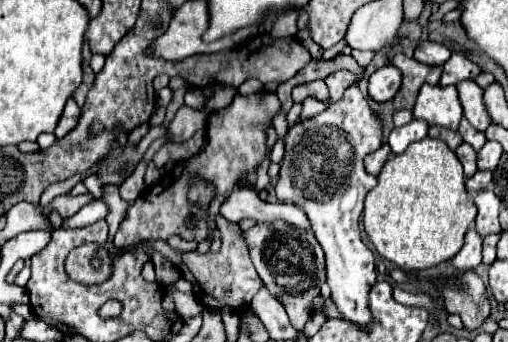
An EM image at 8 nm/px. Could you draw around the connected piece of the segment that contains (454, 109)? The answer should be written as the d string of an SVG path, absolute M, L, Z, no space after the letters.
M424 84L416 98L414 118L426 120L430 126L444 126L450 130L458 130L458 122L462 120L462 106L458 100L456 86L430 86Z

